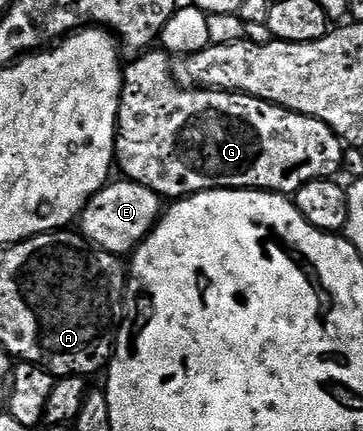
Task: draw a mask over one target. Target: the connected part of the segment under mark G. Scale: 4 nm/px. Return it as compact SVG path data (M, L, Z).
M149 50L136 57L134 64L126 63L123 68L121 82L121 105L117 115L117 150L115 164L120 175L126 180L134 180L151 190L155 190L158 196L168 198L176 202L184 197L193 196L197 192L210 192L216 188L248 188L250 190L264 190L278 194L292 194L299 191L307 182L336 177L343 168L345 148L342 140L330 130L322 120L316 120L310 116L304 116L298 112L292 112L286 108L280 108L257 96L248 96L242 92L219 92L216 88L187 88L177 82L175 64L170 53L164 50Z

